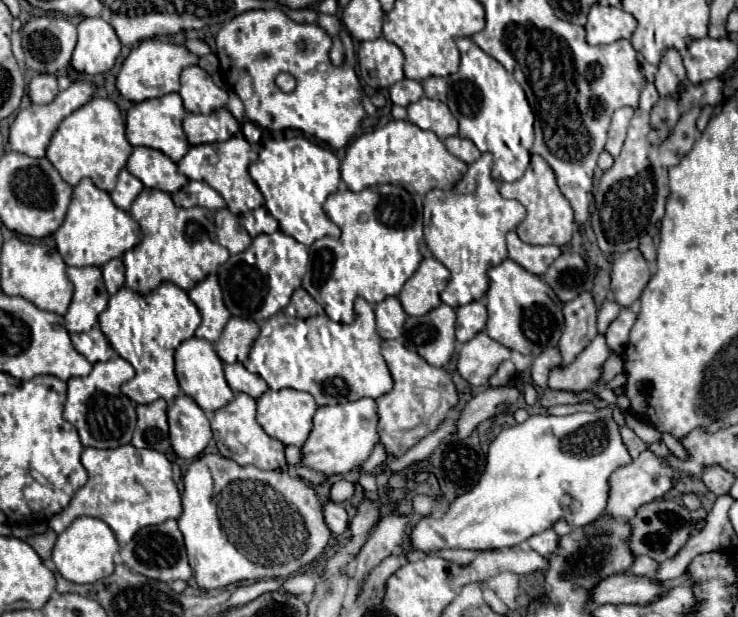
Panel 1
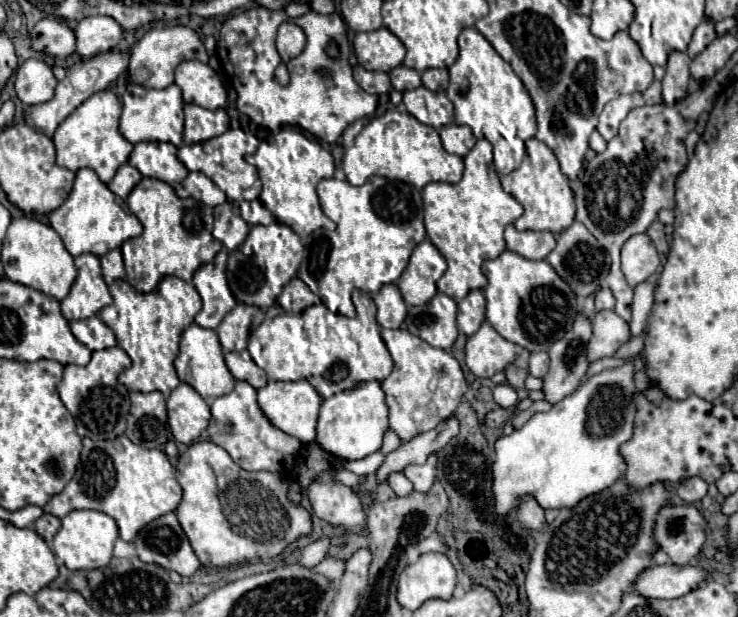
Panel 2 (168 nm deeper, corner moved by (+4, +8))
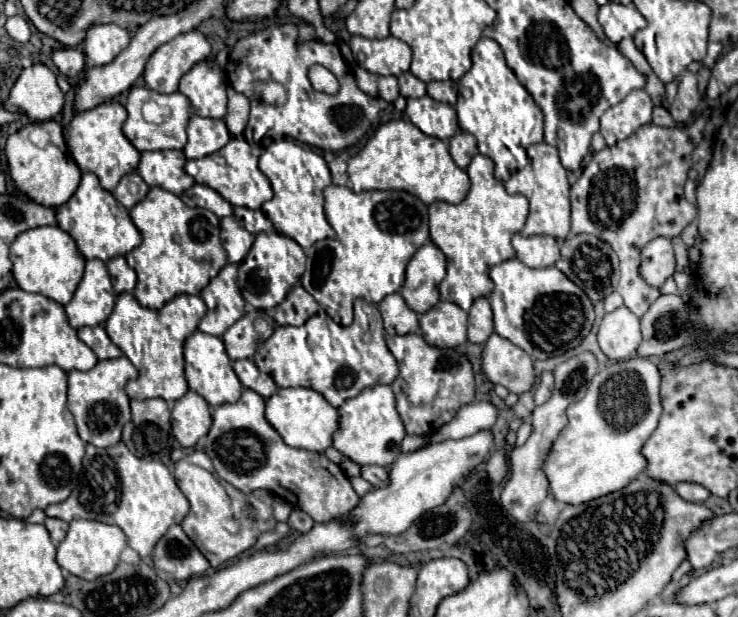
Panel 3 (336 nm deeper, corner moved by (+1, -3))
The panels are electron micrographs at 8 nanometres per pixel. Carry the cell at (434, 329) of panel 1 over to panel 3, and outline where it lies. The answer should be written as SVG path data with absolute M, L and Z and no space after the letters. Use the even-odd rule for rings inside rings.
M445 300L437 302L429 312L419 316L419 326L421 326L423 338L429 344L435 344L439 348L457 348L467 340L467 312L453 302L445 302Z

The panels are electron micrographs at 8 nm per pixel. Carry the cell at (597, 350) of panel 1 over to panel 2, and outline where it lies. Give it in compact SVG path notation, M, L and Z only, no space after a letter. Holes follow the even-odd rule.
M598 311L592 319L592 339L588 341L588 363L612 357L616 349L628 341L628 323L614 311Z

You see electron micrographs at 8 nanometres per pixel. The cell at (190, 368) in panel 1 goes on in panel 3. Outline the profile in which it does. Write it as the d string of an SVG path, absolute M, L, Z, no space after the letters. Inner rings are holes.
M195 330L195 334L191 334L185 340L185 376L187 376L189 388L193 392L199 392L199 396L203 396L211 406L235 402L235 400L239 400L239 396L243 392L243 386L241 386L237 374L233 372L233 366L225 352L223 340L219 336L211 336L211 334L205 334L199 330Z

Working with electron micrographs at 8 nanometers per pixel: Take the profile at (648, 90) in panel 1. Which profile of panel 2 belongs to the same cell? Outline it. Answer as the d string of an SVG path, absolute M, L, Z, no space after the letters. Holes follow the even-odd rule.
M652 81L650 83L650 87L642 93L642 97L644 97L644 101L648 103L648 105L654 105L654 103L660 103L662 101L662 93L660 93L660 83L658 81Z

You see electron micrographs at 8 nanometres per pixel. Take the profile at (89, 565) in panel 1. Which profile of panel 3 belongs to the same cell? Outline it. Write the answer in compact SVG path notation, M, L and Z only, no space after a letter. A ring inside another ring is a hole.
M75 518L69 524L69 532L67 532L65 540L57 546L57 564L63 570L69 570L71 574L75 574L83 580L95 580L99 576L111 574L115 570L115 566L119 562L119 554L125 546L127 546L127 536L119 526Z

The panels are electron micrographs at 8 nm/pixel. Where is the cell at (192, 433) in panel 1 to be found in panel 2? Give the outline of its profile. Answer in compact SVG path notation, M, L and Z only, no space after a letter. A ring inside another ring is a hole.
M180 383L168 397L168 425L178 443L194 443L208 427L210 407L186 383Z

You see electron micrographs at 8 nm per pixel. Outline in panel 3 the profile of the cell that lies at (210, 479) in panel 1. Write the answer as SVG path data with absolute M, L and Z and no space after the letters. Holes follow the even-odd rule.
M191 452L185 458L175 462L173 474L177 486L191 502L191 510L181 522L187 536L203 552L213 568L221 566L227 560L237 558L243 550L251 548L261 532L275 528L275 518L271 512L273 496L267 490L253 494L243 494L227 482L221 482L219 476L209 468L211 460L203 452Z

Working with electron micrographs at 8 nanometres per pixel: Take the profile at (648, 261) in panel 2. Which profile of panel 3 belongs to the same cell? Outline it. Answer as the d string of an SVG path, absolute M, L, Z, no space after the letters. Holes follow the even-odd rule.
M655 238L647 248L643 248L641 266L639 272L643 272L643 278L647 284L659 288L663 282L673 276L675 272L675 254L673 244L669 238Z

